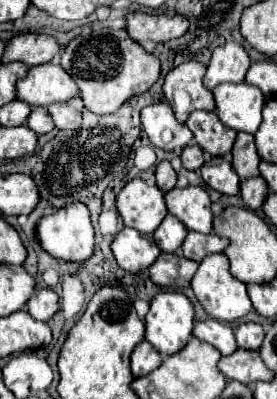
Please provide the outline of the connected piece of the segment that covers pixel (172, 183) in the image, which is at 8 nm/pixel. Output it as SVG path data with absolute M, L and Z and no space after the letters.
M160 161L156 165L156 185L168 193L170 189L176 187L176 171L172 169L172 165L168 161Z

